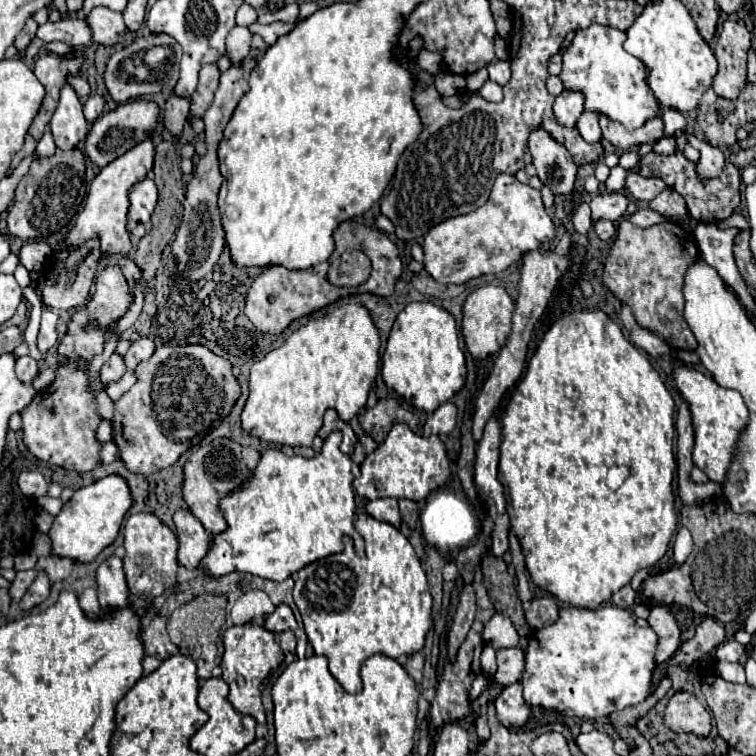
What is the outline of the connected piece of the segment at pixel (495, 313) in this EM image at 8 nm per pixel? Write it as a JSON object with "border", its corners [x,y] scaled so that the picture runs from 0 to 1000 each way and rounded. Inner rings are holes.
{"border":[[[638,378],[627,384],[611,405],[611,444],[619,466],[624,474],[638,476],[646,468],[656,468],[672,450],[675,434],[677,434],[677,415],[680,415],[680,399],[669,389],[664,378]]]}

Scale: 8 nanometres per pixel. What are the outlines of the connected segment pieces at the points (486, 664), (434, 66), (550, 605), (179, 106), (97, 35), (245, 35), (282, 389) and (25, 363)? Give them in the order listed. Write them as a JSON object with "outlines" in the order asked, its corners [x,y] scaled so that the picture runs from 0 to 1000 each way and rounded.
{"outlines":[[[[643,852],[643,854],[640,854],[635,876],[638,876],[638,889],[640,889],[643,894],[648,894],[648,897],[651,897],[653,886],[656,886],[656,860],[653,860],[648,852]]],[[[558,66],[548,82],[553,90],[569,95],[569,98],[579,98],[585,93],[585,69],[569,69],[569,66]]],[[[720,788],[720,791],[704,791],[693,796],[693,810],[701,831],[714,833],[720,828],[728,828],[738,820],[738,799],[733,791]]],[[[238,127],[222,130],[220,148],[217,148],[217,167],[228,180],[238,183],[241,167],[246,164],[246,156],[249,156],[249,148],[251,148],[251,135],[246,130],[238,130]]],[[[124,11],[114,21],[114,26],[124,42],[124,56],[143,61],[143,63],[161,56],[164,45],[169,40],[164,26],[161,26],[161,19],[148,16],[146,11]]],[[[310,34],[310,40],[304,40],[299,50],[299,74],[307,85],[317,85],[331,71],[331,53],[333,45],[328,37]]],[[[476,402],[439,405],[429,418],[407,421],[370,460],[354,466],[331,492],[331,524],[320,542],[320,569],[368,590],[413,590],[426,563],[431,540],[442,540],[455,558],[463,558],[481,540],[489,511],[500,495],[503,444],[489,413]]],[[[29,471],[29,474],[21,476],[21,481],[24,481],[24,500],[26,500],[29,505],[37,508],[37,505],[42,505],[42,503],[48,500],[50,484],[48,484],[48,476],[45,476],[45,474]]]]}

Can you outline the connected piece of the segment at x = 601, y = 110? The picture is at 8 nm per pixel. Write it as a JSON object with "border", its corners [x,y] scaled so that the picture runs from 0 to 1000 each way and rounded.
{"border":[[[783,32],[775,40],[765,40],[765,61],[751,61],[743,71],[743,95],[741,95],[741,106],[746,111],[749,119],[757,122],[770,122],[772,124],[772,146],[778,148],[788,148],[788,151],[799,151],[812,161],[820,161],[823,167],[828,167],[831,172],[841,172],[847,169],[854,159],[870,153],[873,138],[865,130],[860,114],[857,114],[857,90],[849,79],[839,77],[836,71],[831,71],[825,66],[825,53],[828,53],[828,42],[810,37],[810,34],[796,34],[796,32]]]}

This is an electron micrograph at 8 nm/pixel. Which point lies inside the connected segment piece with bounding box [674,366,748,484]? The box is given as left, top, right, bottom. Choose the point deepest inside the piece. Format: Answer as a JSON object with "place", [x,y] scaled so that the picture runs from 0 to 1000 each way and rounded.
{"place":[950,546]}

